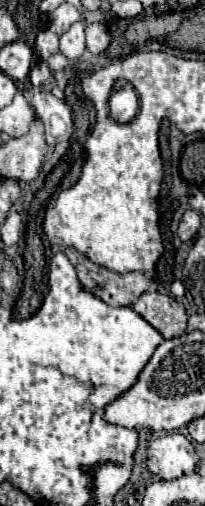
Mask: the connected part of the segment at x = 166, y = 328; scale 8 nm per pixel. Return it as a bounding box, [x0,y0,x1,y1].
[132,291,188,339]

